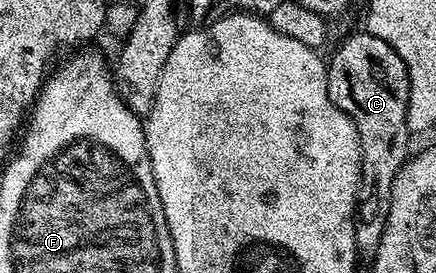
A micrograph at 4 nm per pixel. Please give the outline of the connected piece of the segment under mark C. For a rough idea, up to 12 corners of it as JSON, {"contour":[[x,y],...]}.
{"contour":[[377,36],[327,62],[327,95],[361,144],[353,236],[373,256],[409,157],[409,76]]}

